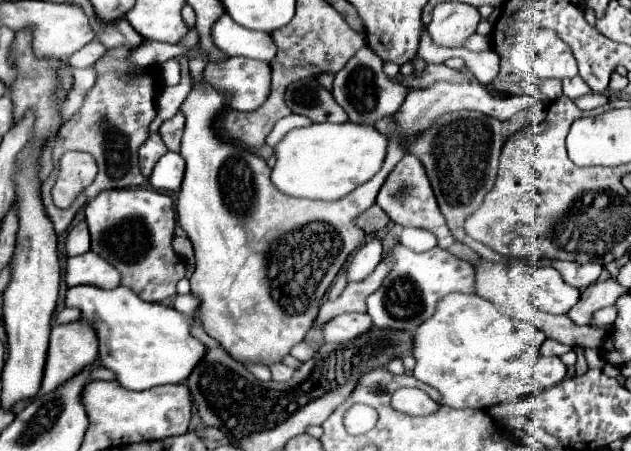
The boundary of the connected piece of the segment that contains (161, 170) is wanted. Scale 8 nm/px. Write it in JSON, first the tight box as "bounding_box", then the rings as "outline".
{"bounding_box":[150,154,184,192],"outline":[[[164,154],[162,160],[156,162],[152,176],[150,176],[150,184],[158,190],[170,190],[176,192],[180,190],[184,178],[184,158],[180,154]]]}

